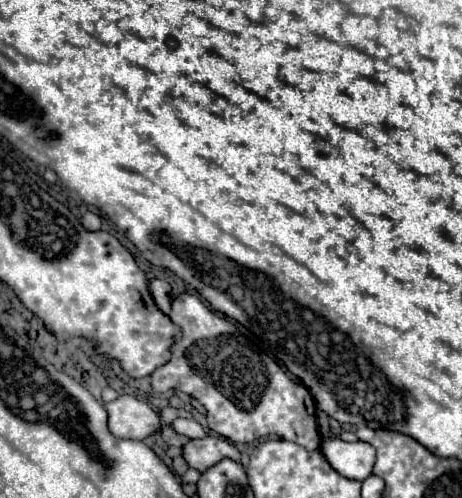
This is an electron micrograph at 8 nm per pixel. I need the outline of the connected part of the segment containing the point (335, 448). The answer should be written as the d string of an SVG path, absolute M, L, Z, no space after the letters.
M324 439L322 449L330 465L348 479L364 481L372 473L374 449L366 441L342 441L342 439Z

